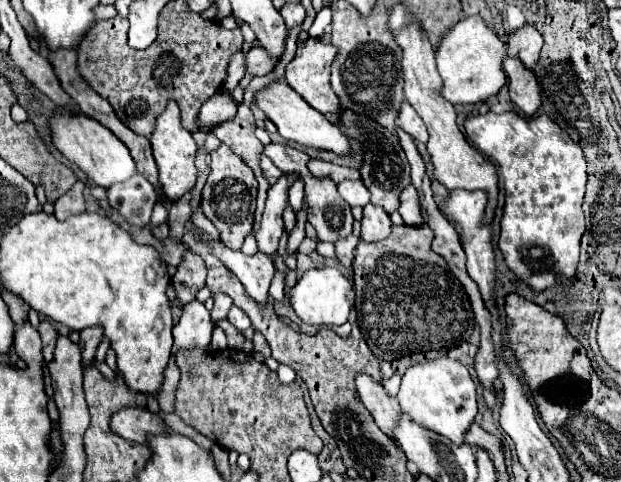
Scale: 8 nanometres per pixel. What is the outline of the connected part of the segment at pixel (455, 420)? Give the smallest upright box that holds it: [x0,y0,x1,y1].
[396,358,478,446]

